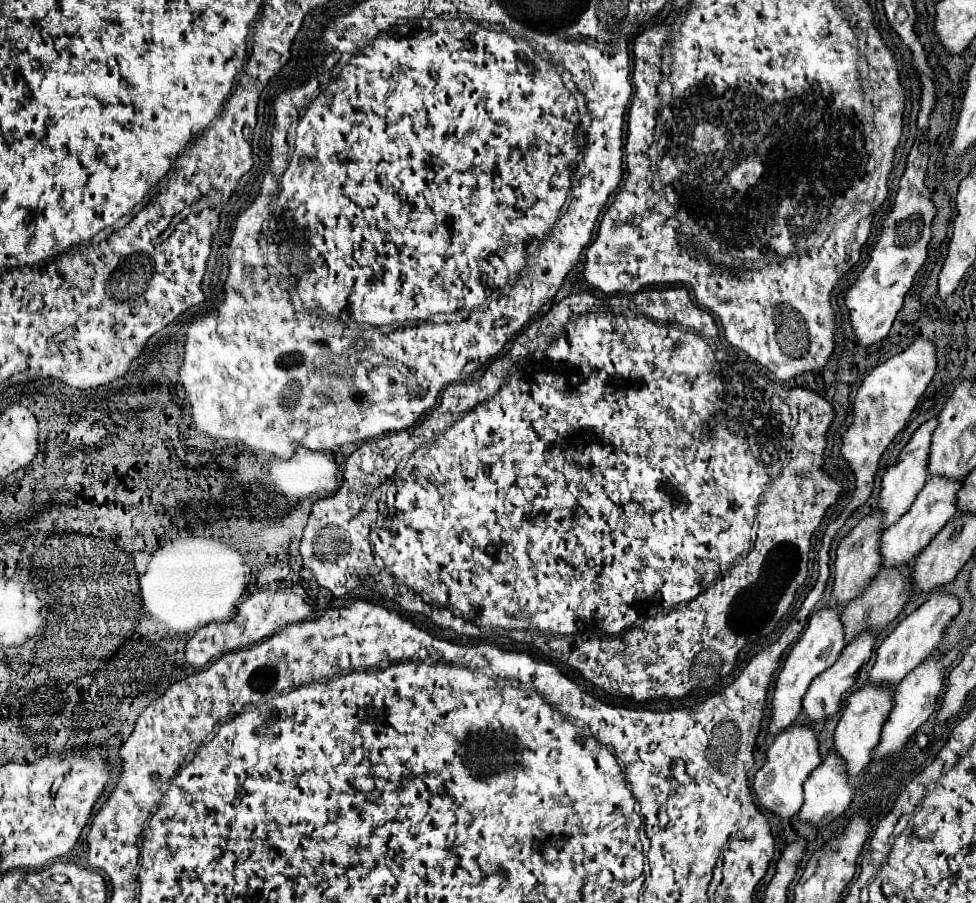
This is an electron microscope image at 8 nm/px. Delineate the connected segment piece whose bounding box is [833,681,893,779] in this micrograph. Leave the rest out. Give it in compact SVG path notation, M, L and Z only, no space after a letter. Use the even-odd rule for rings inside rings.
M869 681L849 695L839 725L835 729L835 751L847 761L847 773L855 779L871 761L871 751L881 741L881 725L885 725L885 717L893 709L893 689L877 689L877 685L869 685Z

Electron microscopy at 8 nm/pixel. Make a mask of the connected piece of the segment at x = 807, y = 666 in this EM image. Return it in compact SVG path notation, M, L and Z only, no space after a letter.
M827 605L825 609L819 609L817 613L813 613L801 639L791 649L791 653L783 665L783 671L779 673L779 679L775 683L775 693L773 693L773 703L771 703L773 705L771 723L769 723L771 737L775 737L779 731L783 731L785 727L789 727L797 721L797 717L801 713L801 701L803 701L811 681L837 661L843 647L845 647L845 641L841 637L841 609L837 609L837 605Z

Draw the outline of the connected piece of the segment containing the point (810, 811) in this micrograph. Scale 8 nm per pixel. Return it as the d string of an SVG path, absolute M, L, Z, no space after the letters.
M831 751L805 781L805 803L799 817L801 821L825 827L849 809L851 799L853 787L849 777L841 773L841 757Z

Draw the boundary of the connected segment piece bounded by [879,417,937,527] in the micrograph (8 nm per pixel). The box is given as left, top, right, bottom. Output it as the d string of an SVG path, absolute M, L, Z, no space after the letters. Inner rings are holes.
M937 417L925 421L911 437L911 441L903 447L899 453L899 459L885 471L883 475L883 489L879 493L879 507L885 511L885 527L893 525L903 513L909 511L913 505L917 493L925 487L927 483L927 473L925 473L925 461L929 461L929 437L933 435L933 427L937 427Z

